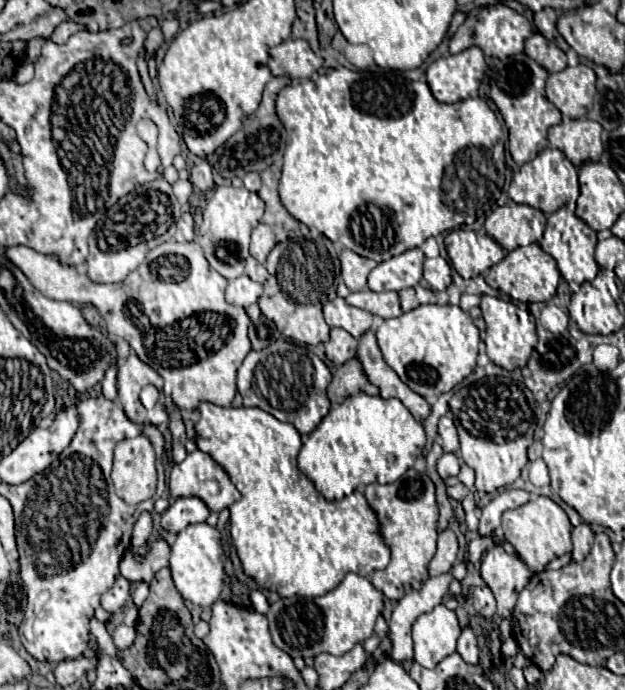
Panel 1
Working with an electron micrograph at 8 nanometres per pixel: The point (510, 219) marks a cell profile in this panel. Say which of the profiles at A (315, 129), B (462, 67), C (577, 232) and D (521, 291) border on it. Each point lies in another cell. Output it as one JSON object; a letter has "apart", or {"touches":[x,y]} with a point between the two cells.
{"A":{"touches":[491,212]},"B":"apart","C":{"touches":[544,229]},"D":{"touches":[522,246]}}

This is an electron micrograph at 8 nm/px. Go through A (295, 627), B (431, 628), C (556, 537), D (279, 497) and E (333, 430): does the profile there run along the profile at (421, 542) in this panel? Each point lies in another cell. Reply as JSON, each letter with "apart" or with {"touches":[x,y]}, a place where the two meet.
{"A":{"touches":[374,585]},"B":"apart","C":"apart","D":{"touches":[378,532]},"E":{"touches":[388,483]}}

